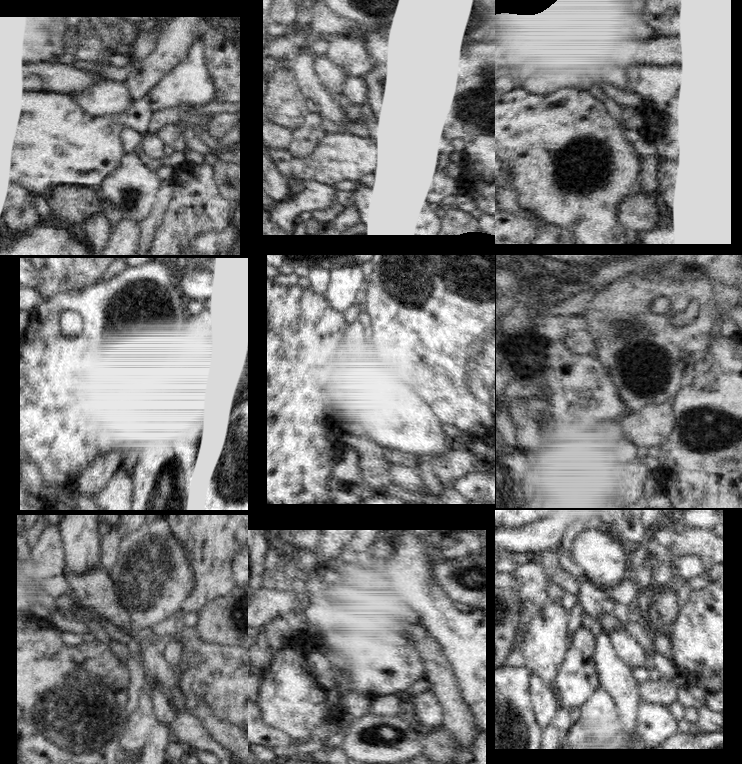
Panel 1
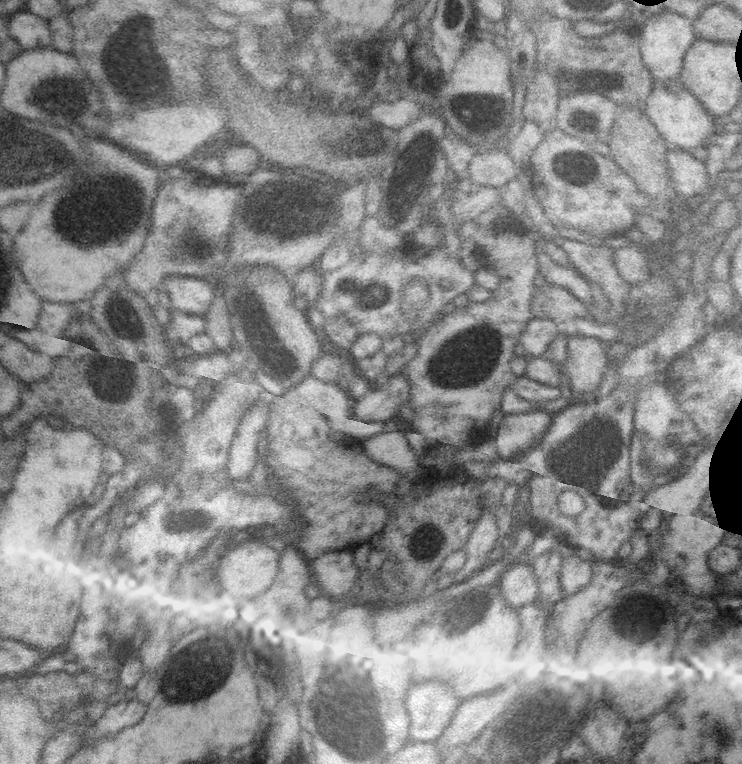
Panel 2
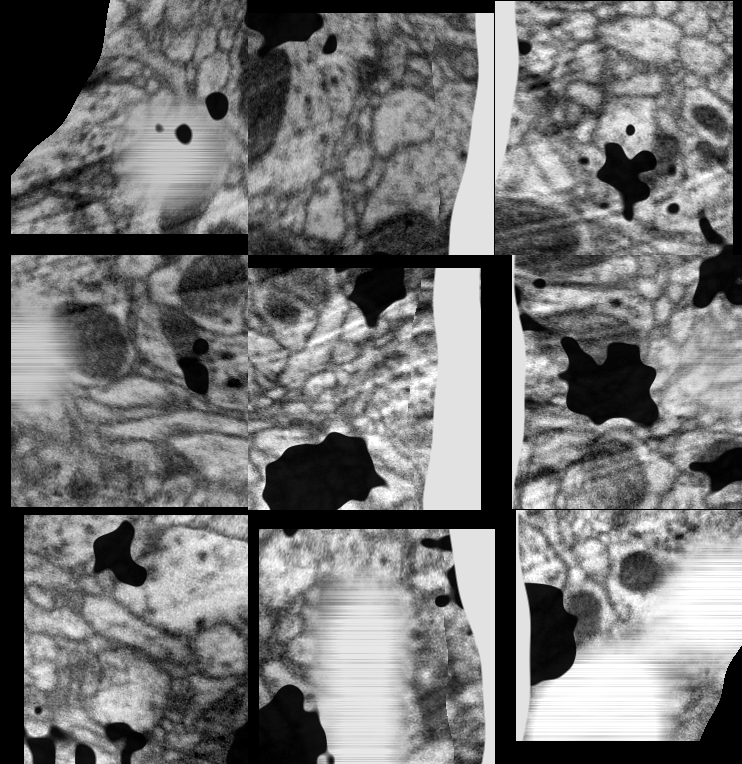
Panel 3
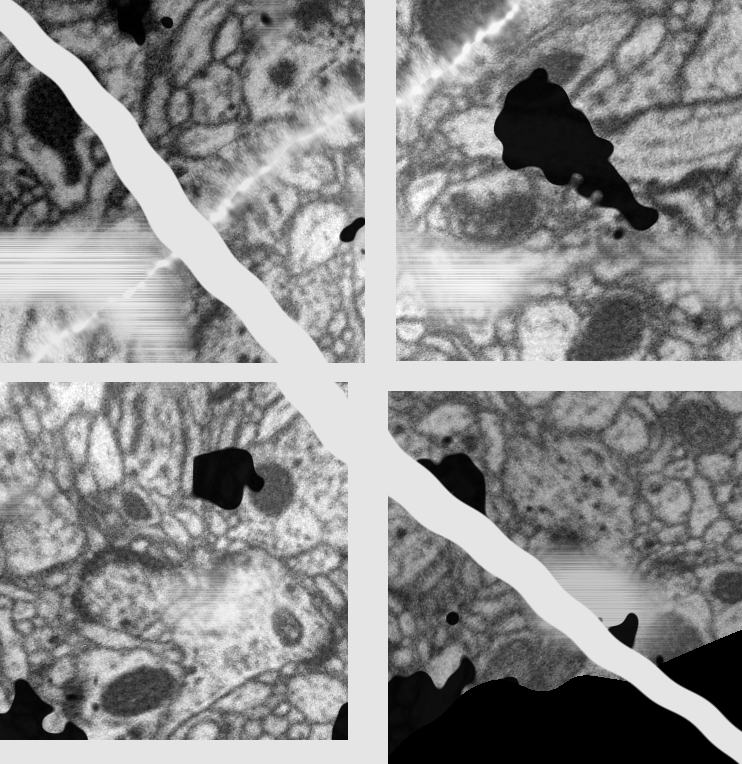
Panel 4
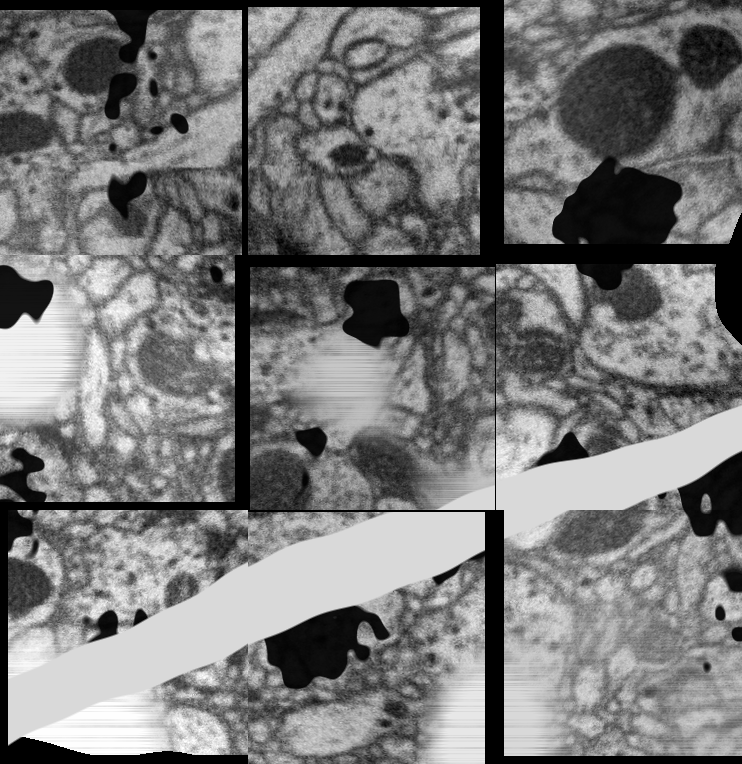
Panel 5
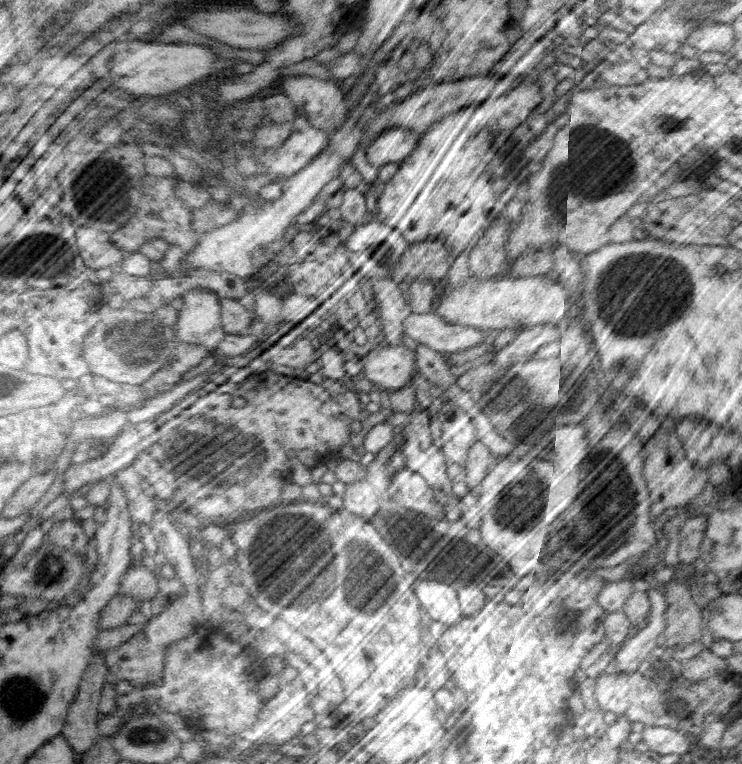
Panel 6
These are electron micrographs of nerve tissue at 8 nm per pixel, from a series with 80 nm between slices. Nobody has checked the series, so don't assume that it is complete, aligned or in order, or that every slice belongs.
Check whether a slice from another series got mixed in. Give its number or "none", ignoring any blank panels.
2

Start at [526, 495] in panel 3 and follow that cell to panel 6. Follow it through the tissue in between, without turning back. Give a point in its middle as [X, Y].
[199, 329]

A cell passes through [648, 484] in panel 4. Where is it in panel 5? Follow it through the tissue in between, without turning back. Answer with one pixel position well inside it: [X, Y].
[589, 684]

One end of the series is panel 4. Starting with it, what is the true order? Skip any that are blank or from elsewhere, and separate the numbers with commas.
4, 5, 6, 1, 3

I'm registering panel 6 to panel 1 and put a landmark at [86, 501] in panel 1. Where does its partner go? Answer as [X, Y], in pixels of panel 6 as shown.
[707, 463]

